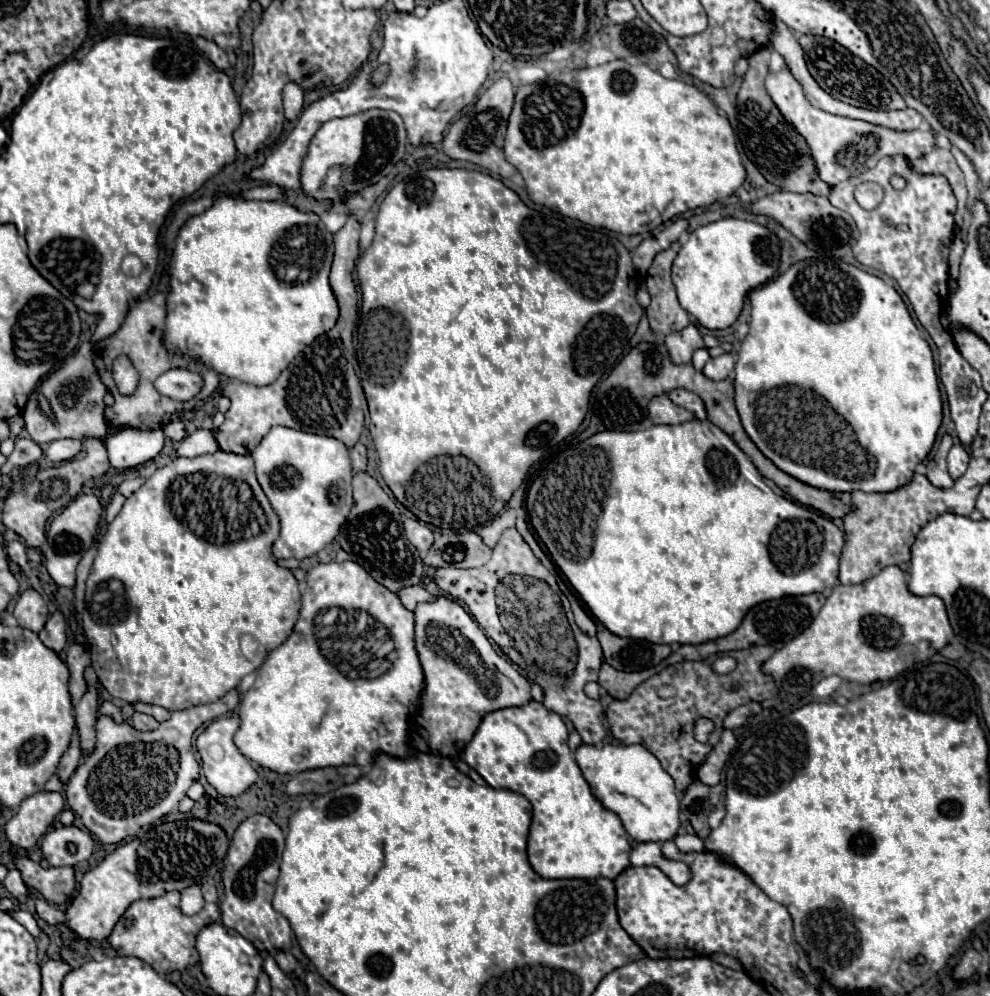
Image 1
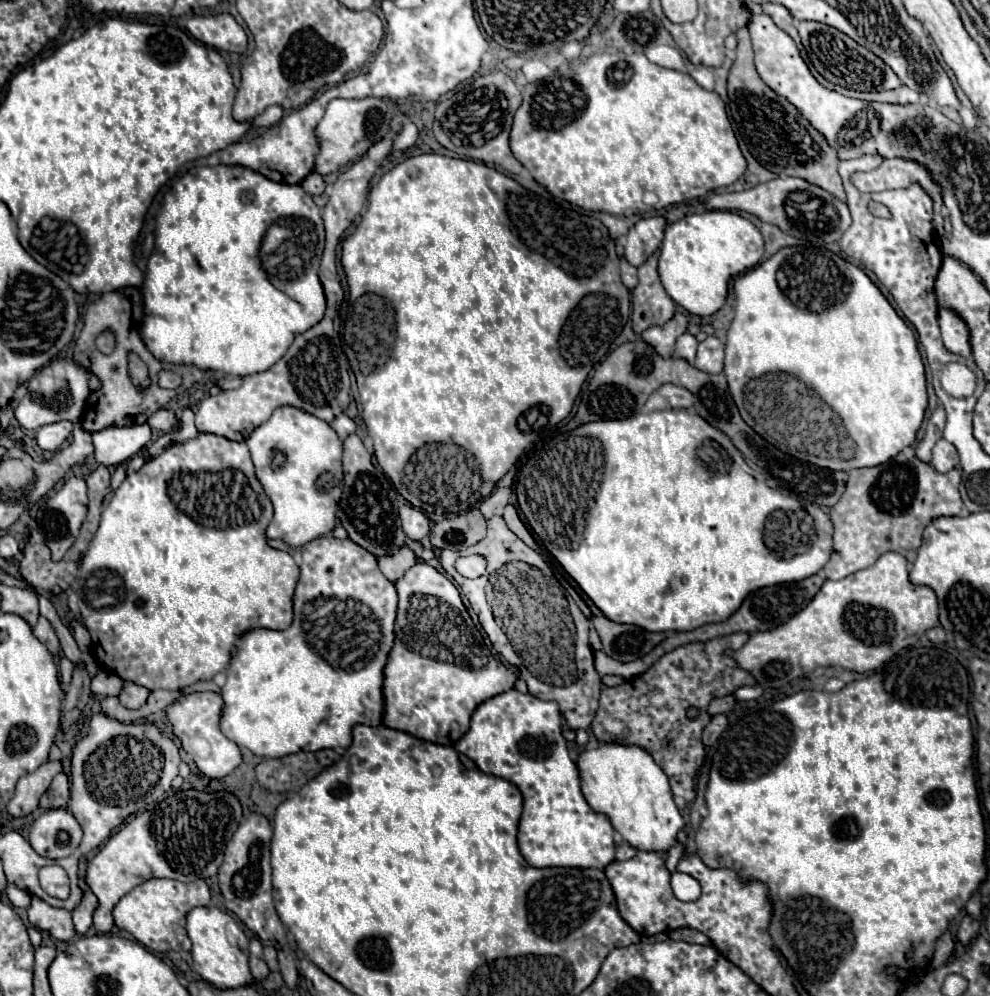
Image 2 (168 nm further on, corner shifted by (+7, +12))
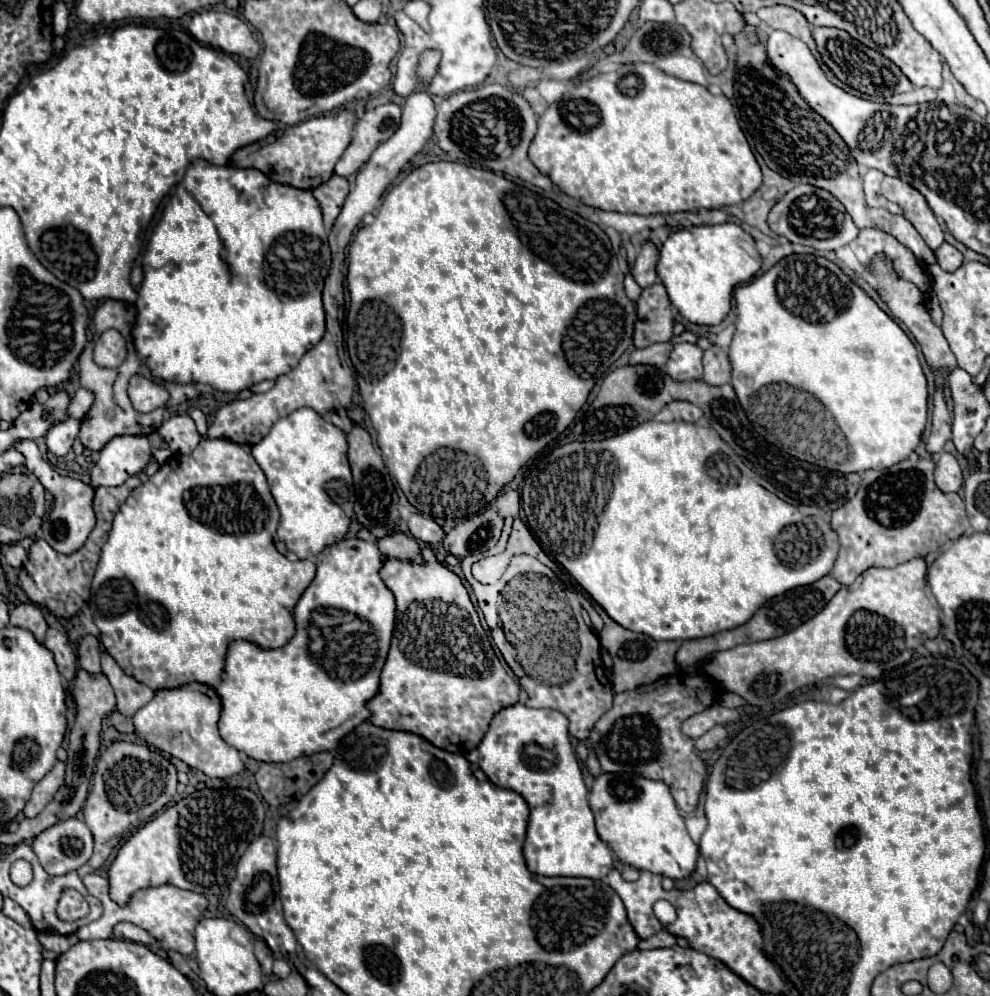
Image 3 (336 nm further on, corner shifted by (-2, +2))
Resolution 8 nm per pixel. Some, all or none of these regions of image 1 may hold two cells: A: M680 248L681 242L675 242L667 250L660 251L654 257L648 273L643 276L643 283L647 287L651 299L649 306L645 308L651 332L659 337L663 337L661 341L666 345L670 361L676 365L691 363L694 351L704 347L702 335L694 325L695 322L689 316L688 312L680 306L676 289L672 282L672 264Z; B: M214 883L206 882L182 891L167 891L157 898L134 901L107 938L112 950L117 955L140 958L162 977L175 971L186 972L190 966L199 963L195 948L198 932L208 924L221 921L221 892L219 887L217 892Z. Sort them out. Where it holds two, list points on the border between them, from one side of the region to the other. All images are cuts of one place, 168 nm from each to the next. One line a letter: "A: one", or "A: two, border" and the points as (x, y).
A: two, border (693, 321), (682, 329), (673, 331), (663, 337)
B: two, border (201, 885), (204, 902), (201, 908), (191, 915), (185, 914), (179, 908), (181, 891)

